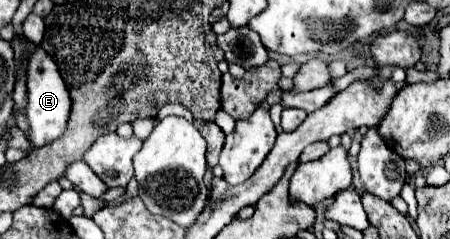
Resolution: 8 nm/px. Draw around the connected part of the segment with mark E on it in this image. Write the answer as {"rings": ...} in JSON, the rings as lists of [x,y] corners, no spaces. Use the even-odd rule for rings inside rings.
{"rings":[[[38,45],[34,53],[30,55],[30,65],[28,65],[28,121],[30,121],[30,143],[34,147],[42,147],[46,143],[52,143],[58,139],[68,123],[72,99],[70,91],[52,61],[52,57]]]}

